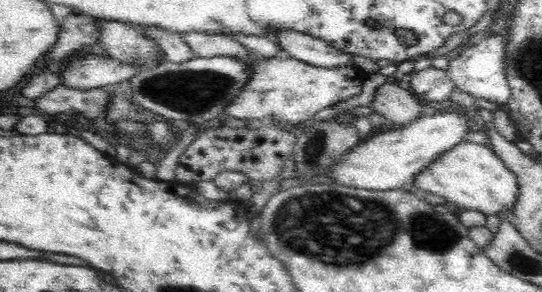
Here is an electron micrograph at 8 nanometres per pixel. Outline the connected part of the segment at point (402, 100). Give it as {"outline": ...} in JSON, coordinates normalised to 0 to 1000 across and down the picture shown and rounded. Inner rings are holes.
{"outline":[[[712,281],[696,305],[683,363],[708,394],[714,414],[723,414],[740,438],[780,397],[775,356],[764,342],[760,312],[723,281]]]}

